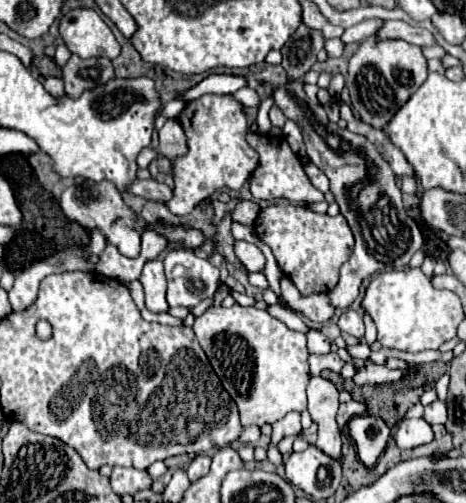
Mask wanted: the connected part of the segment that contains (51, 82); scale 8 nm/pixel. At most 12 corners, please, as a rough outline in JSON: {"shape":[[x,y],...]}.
{"shape":[[47,77],[45,89],[53,97],[63,97],[63,81],[59,77]]}

